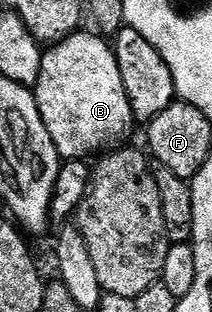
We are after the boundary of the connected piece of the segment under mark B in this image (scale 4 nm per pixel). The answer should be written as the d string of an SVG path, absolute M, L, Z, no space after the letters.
M78 31L69 38L50 46L44 52L40 78L34 88L34 97L37 100L40 114L43 115L44 125L62 160L65 161L84 160L100 150L105 153L120 148L126 142L124 140L130 135L136 120L131 111L126 87L123 86L116 50L106 38L85 32Z

